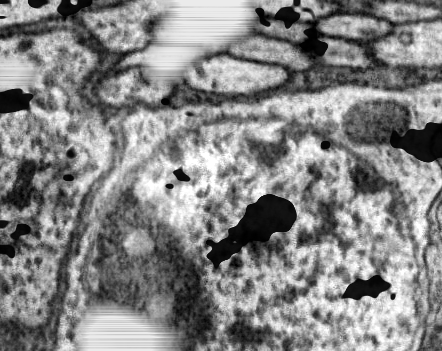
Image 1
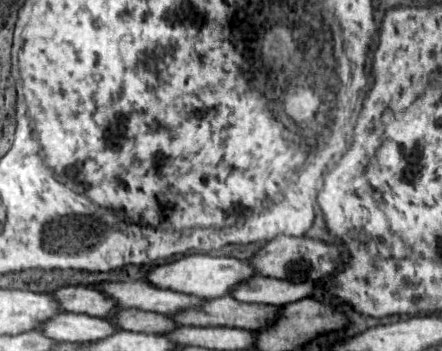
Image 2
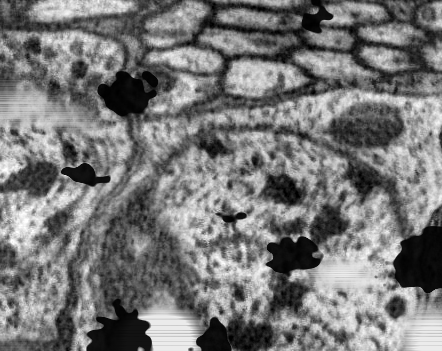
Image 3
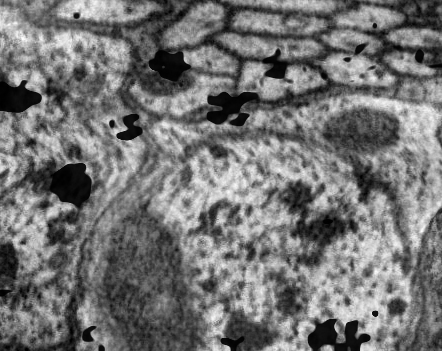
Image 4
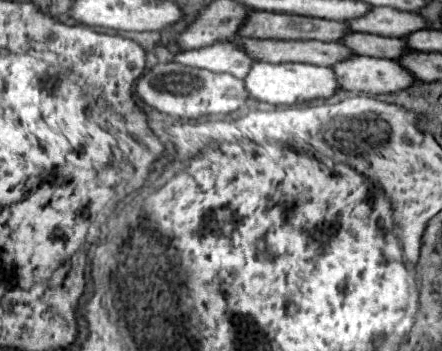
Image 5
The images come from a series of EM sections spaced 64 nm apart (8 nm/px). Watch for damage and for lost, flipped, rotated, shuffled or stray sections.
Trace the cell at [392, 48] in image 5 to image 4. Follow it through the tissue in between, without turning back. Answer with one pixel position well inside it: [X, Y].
[348, 41]

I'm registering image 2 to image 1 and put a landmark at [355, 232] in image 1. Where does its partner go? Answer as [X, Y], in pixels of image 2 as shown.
[85, 124]

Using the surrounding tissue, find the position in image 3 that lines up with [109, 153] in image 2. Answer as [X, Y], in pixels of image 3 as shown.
[332, 202]

